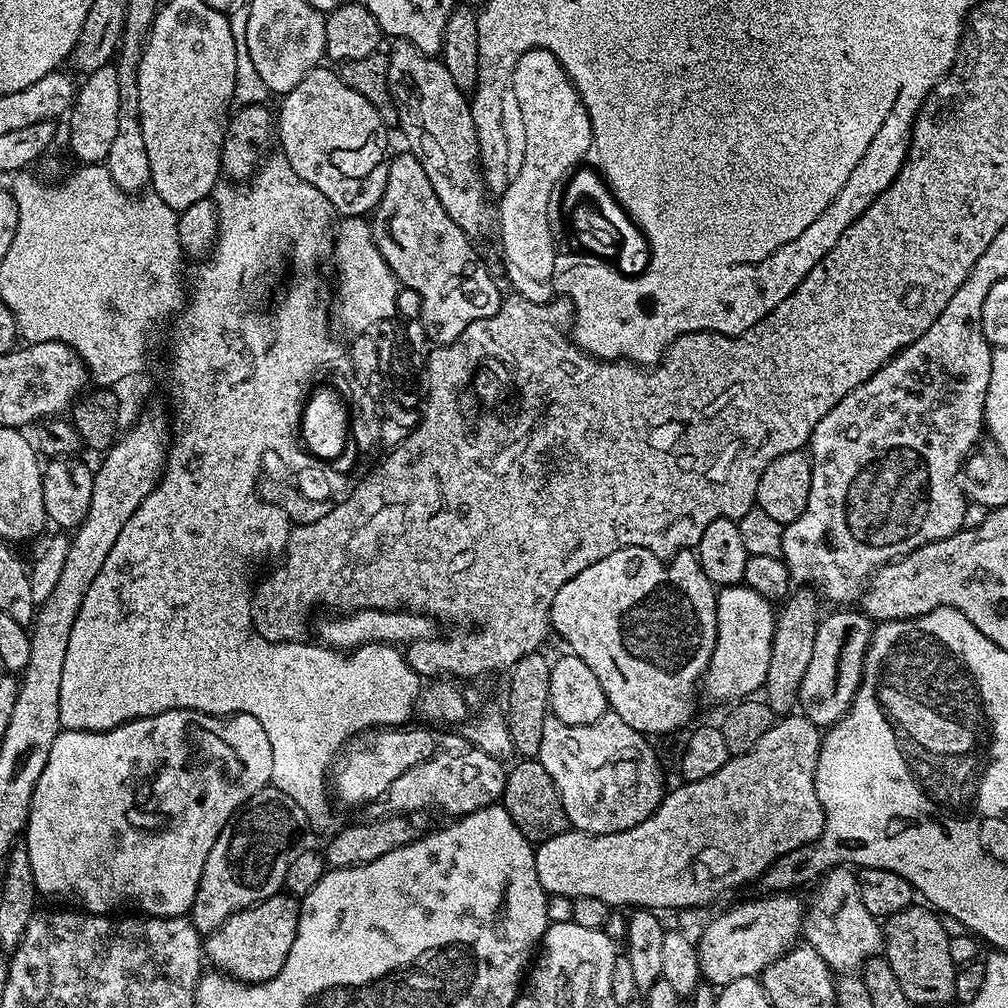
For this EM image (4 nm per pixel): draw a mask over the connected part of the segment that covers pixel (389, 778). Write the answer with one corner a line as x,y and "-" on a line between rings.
410,724
390,729
371,729
353,737
337,755
330,782
340,801
356,806
378,799
391,789
394,779
430,759
436,752
437,737
426,728

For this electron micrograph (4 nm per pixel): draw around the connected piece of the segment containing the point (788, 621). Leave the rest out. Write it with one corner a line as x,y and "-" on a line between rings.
800,586
783,601
784,609
779,609
770,650
770,670
766,670
762,689
772,712
788,714
797,707
802,678
806,674
806,666
810,666
810,658
814,655
814,634
818,634
822,619
820,604
822,605
821,597
813,589

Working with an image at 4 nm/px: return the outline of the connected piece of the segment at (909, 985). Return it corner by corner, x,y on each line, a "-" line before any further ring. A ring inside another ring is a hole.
916,902
911,908
898,910
898,914
887,917
882,927
883,955
890,970
894,970
894,975
898,977
909,1005
953,1003
956,1000
958,965
950,958
950,940
946,930
942,930
939,915
931,907

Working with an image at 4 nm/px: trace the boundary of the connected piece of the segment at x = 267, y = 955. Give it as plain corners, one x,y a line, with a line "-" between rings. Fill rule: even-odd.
277,894
266,898
261,904
253,904
250,908
243,908
236,912
218,930
209,934
202,944
205,957
212,959
211,967
219,970
225,976
241,981
245,984
265,984
270,978
282,970
286,958
290,954
290,946
294,946
294,938
300,921
300,905
291,895

